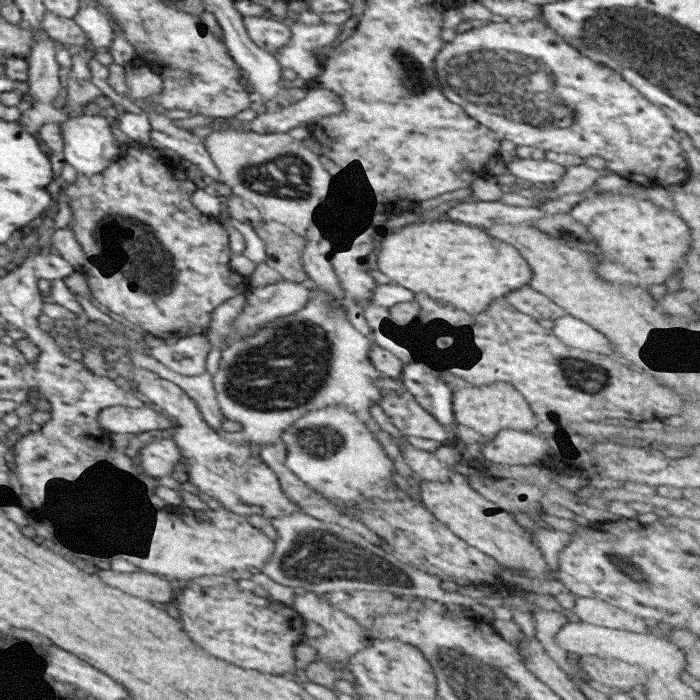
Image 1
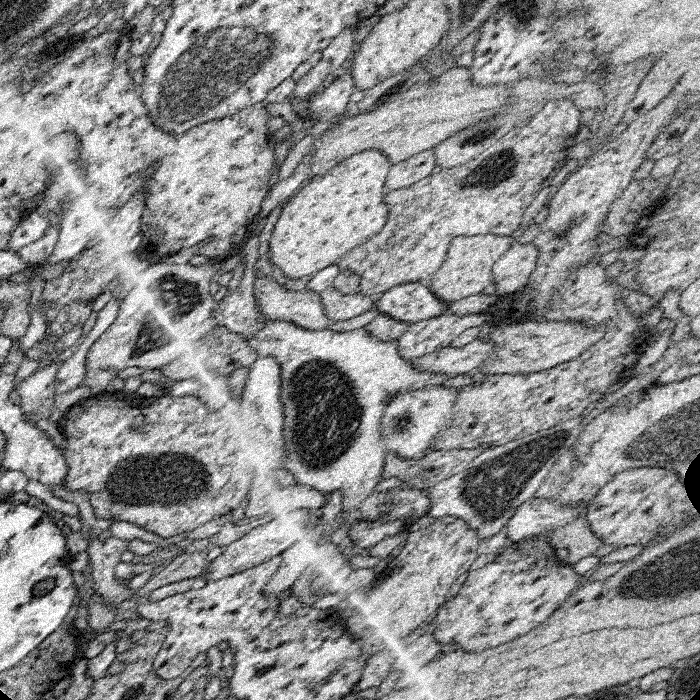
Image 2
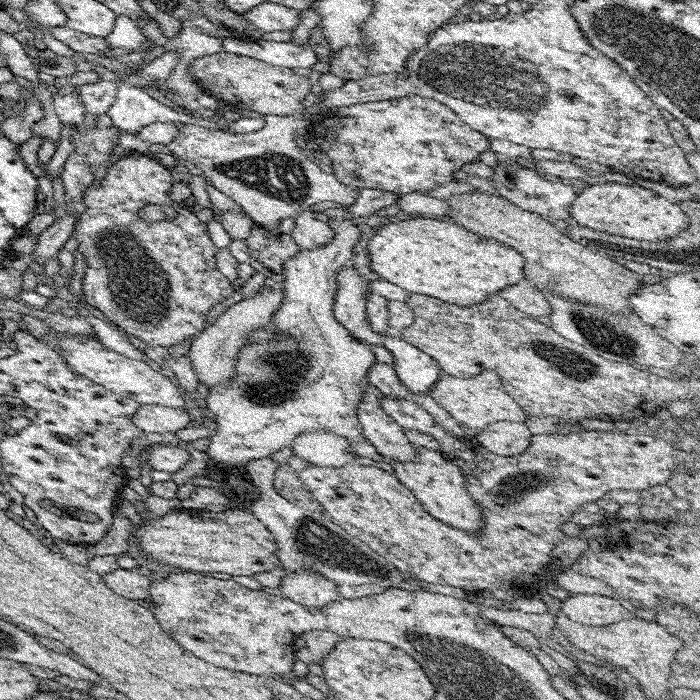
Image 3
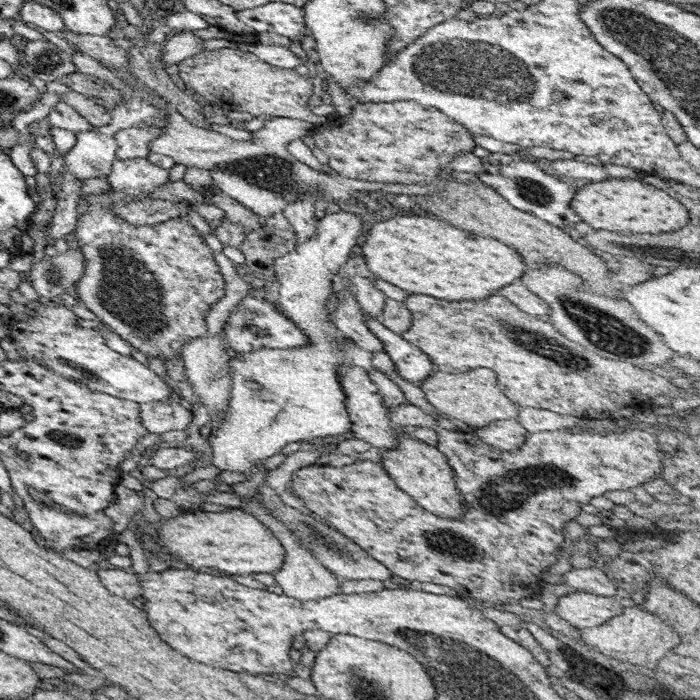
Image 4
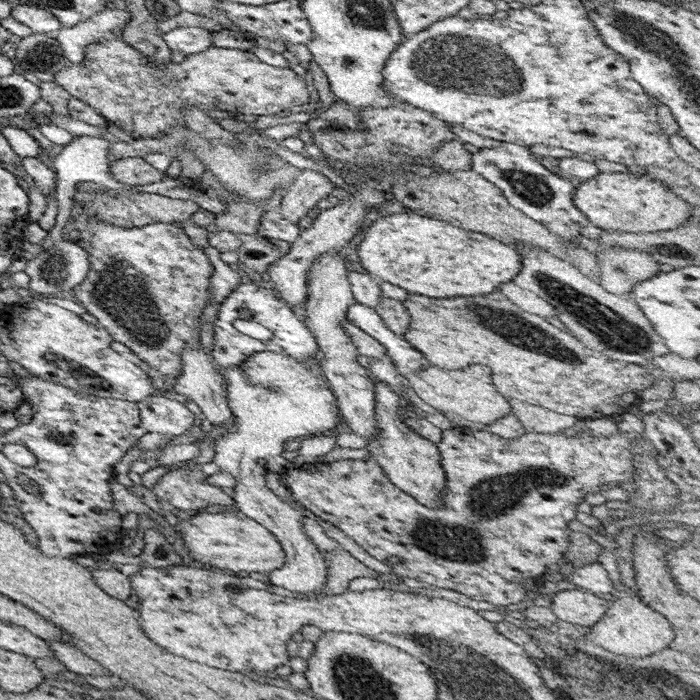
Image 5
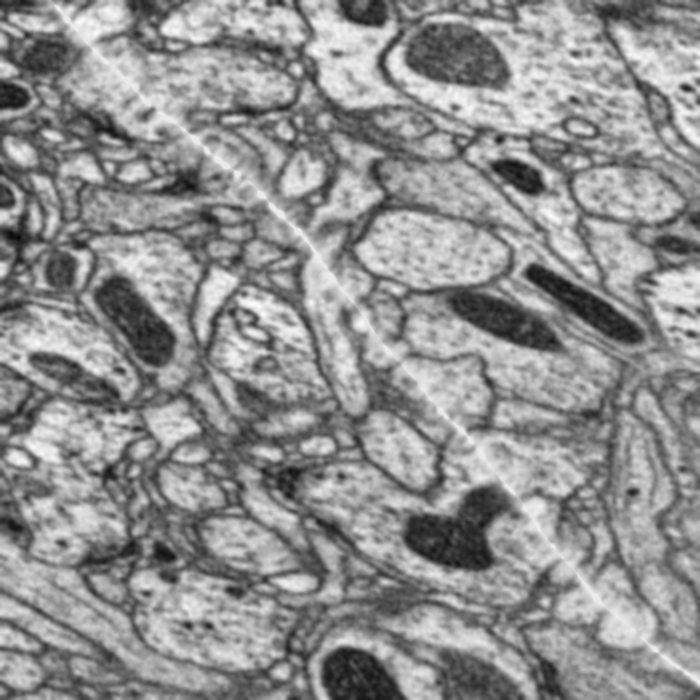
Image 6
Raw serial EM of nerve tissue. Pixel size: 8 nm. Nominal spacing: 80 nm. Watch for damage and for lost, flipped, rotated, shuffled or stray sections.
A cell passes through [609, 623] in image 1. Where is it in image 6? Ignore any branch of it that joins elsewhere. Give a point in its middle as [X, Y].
[577, 607]

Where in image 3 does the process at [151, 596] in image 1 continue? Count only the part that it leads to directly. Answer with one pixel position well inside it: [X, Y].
[132, 585]

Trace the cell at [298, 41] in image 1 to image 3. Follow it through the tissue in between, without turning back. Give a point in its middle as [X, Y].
[285, 55]

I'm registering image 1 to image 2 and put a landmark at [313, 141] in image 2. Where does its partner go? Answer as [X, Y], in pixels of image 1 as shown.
[498, 205]

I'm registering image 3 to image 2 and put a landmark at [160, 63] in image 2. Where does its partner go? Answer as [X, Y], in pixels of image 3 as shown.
[475, 35]

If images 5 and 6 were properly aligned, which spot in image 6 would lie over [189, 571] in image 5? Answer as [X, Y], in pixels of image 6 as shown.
[193, 575]

